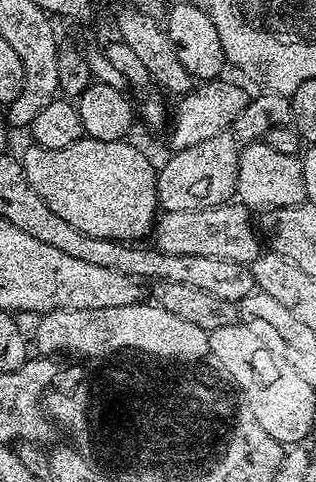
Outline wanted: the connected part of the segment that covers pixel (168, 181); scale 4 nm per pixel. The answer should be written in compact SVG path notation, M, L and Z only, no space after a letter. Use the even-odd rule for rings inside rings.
M262 91L257 95L261 96L254 95L243 110L243 114L239 114L239 118L235 118L235 122L231 122L231 126L227 126L227 130L215 134L215 138L207 138L207 142L199 142L195 146L176 149L172 153L173 157L165 165L157 168L157 203L161 212L207 210L211 206L230 203L236 197L241 151L249 144L258 143L265 137L267 130L271 130L276 124L289 124L293 114L289 96L267 91Z

